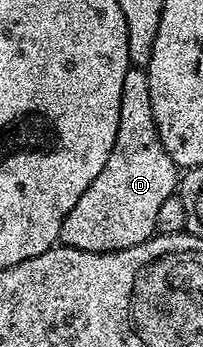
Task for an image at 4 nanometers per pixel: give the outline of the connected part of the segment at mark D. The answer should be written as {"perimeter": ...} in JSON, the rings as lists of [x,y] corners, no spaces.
{"perimeter":[[[132,67],[127,70],[125,83],[121,83],[121,119],[113,151],[109,151],[101,175],[89,183],[85,195],[77,199],[77,207],[63,220],[59,241],[90,253],[116,253],[140,245],[156,232],[161,205],[176,189],[177,167],[165,151],[155,126],[147,70]]]}

